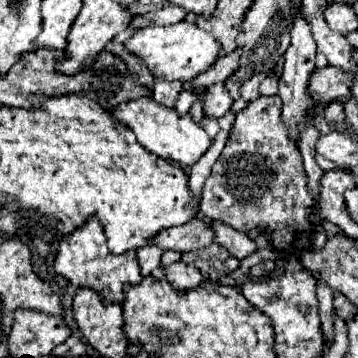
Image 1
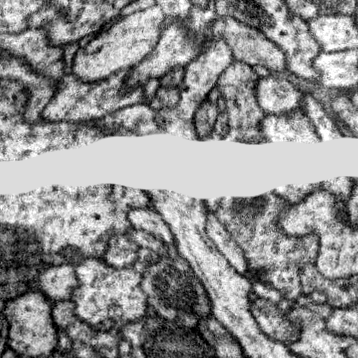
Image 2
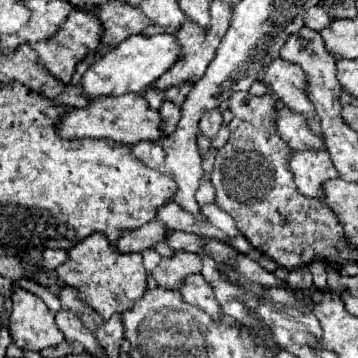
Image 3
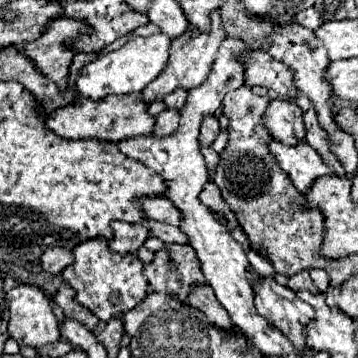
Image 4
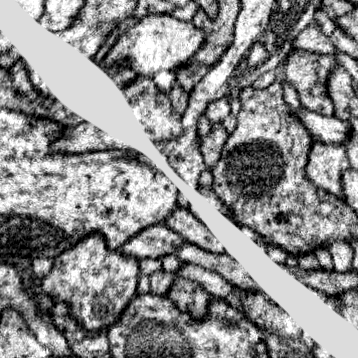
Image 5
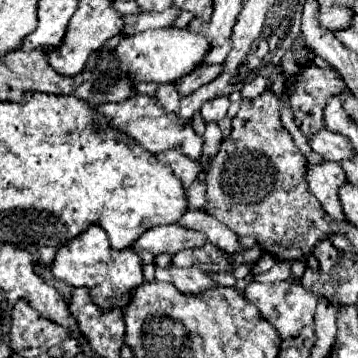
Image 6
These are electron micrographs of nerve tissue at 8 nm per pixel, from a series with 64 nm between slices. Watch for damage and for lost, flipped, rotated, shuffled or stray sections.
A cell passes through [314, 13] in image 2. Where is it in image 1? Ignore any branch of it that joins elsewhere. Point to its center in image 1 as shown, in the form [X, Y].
[340, 17]

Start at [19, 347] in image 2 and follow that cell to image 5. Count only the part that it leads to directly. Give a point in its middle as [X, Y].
[17, 350]

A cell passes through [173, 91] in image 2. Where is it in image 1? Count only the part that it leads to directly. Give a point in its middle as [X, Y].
[165, 93]

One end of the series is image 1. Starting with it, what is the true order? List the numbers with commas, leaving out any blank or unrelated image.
1, 6, 5, 3, 4, 2

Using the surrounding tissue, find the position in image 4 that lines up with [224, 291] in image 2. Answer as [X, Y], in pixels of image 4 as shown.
[223, 263]

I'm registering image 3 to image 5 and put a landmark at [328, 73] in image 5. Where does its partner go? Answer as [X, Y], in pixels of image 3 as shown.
[317, 85]

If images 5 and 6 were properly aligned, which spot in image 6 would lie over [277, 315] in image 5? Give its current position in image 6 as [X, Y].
[287, 304]

